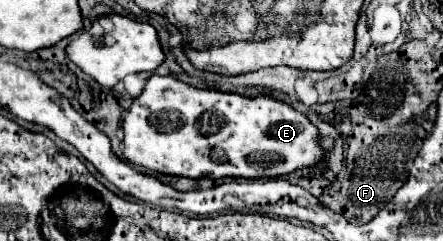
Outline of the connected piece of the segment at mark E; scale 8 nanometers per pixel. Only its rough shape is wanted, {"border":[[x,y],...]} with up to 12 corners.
{"border":[[153,74],[125,158],[185,178],[269,180],[327,162],[269,94]]}

